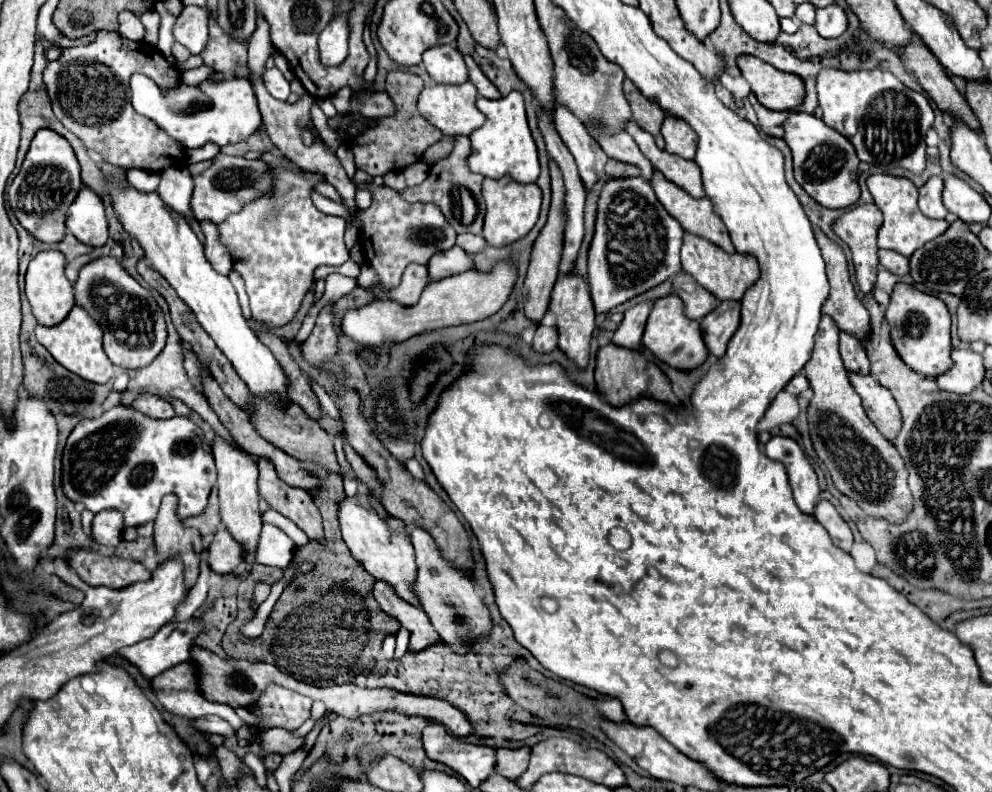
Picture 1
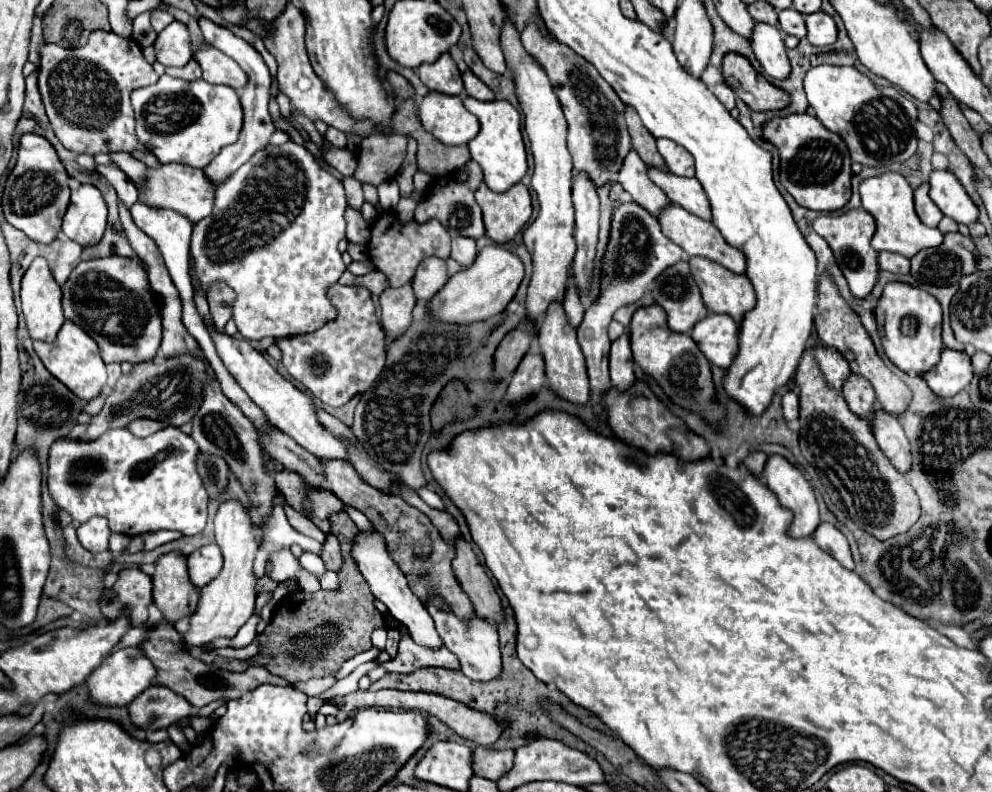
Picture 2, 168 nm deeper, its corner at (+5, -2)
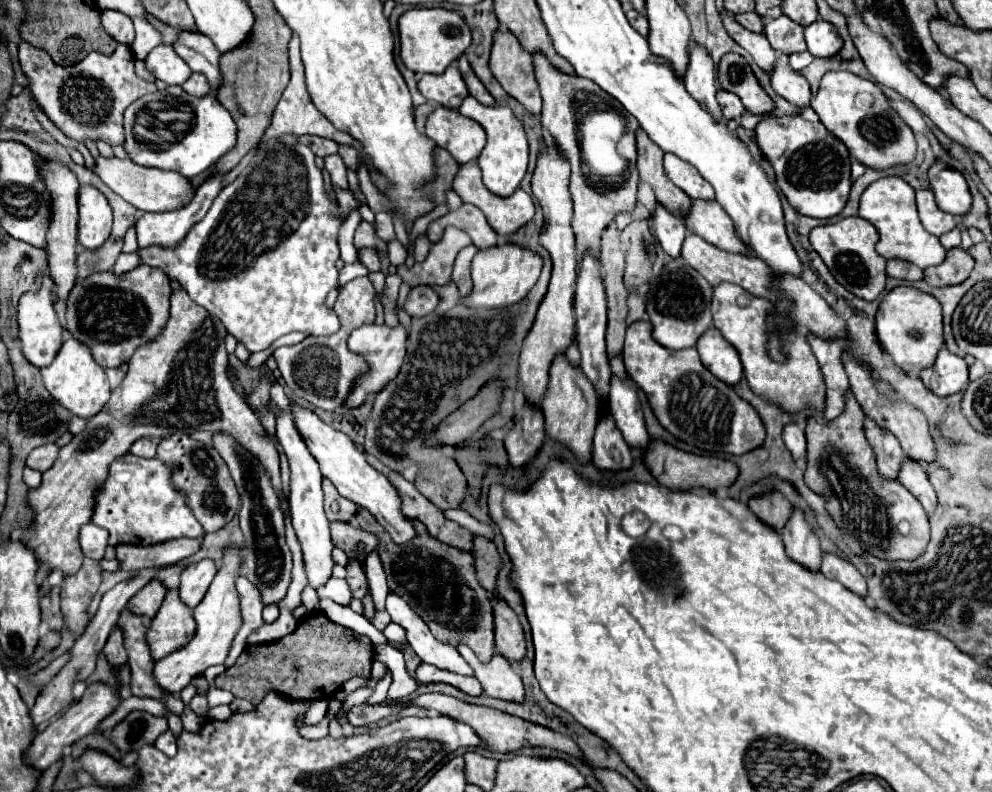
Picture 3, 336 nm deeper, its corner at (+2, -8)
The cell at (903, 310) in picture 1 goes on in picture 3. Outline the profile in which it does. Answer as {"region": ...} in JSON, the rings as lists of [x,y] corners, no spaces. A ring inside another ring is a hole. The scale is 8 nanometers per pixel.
{"region":[[[913,286],[893,288],[879,304],[875,316],[877,336],[881,346],[891,354],[893,362],[905,372],[921,372],[933,364],[943,342],[943,320],[941,304],[927,292],[921,292]]]}

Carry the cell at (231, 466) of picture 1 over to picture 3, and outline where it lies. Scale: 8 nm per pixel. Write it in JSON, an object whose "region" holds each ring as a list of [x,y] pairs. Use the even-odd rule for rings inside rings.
{"region":[[[227,548],[221,570],[217,572],[209,592],[205,594],[203,602],[193,610],[195,612],[195,622],[197,622],[197,632],[195,638],[187,644],[187,648],[181,648],[179,652],[169,654],[167,658],[155,662],[153,666],[153,680],[157,686],[167,692],[167,694],[179,694],[185,686],[191,684],[191,680],[199,674],[203,674],[209,666],[223,664],[227,658],[227,652],[231,648],[235,632],[241,628],[241,610],[239,610],[239,596],[235,590],[235,578],[239,576],[239,566],[241,566],[241,556],[237,548]]]}

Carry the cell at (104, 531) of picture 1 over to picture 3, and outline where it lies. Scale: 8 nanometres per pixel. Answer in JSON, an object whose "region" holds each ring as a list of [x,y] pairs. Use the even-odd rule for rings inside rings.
{"region":[[[85,524],[79,532],[79,542],[85,556],[93,560],[101,560],[107,548],[107,530],[95,524]]]}

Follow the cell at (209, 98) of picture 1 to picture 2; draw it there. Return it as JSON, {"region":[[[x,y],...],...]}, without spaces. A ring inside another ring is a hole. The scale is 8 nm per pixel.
{"region":[[[164,74],[156,84],[132,90],[130,98],[136,114],[136,134],[162,164],[180,162],[206,168],[224,146],[238,140],[244,122],[236,90],[204,80],[186,82]]]}

